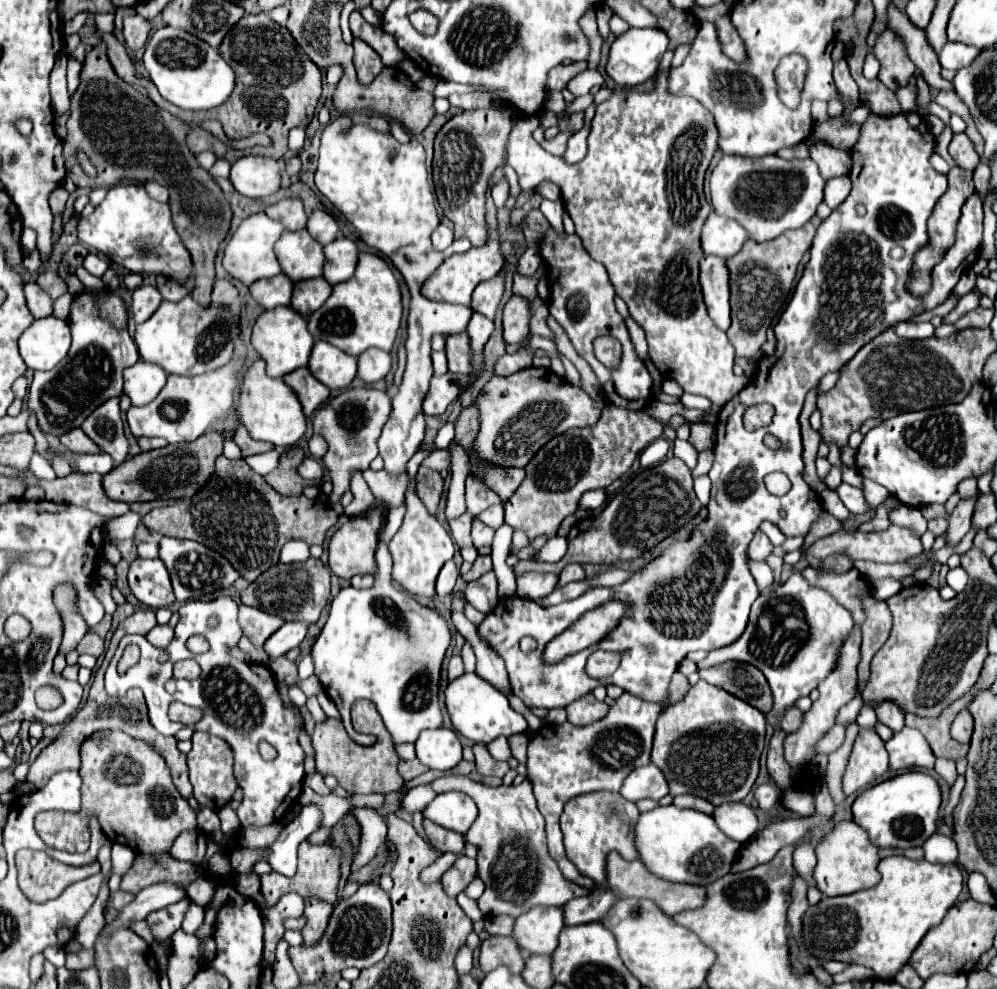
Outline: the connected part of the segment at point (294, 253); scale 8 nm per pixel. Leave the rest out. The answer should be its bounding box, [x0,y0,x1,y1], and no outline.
[276,231,324,283]

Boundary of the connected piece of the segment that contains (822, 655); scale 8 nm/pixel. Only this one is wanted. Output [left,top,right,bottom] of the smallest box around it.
[698,571,856,729]

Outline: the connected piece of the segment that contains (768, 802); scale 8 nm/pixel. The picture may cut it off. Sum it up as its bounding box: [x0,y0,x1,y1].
[754,783,780,811]

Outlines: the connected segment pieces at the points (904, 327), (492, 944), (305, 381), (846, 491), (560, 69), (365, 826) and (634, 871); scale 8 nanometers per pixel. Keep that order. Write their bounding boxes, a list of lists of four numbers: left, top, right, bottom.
[[894,323,934,339],[480,937,524,973],[284,367,330,417],[836,483,874,515],[546,62,587,91],[352,809,386,873],[606,853,708,915]]

